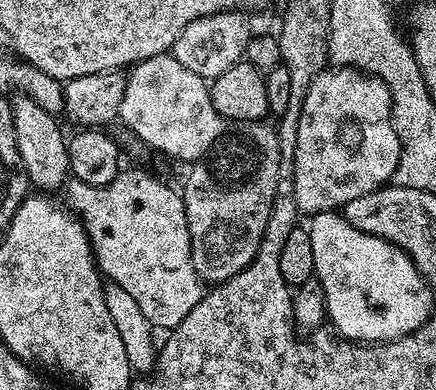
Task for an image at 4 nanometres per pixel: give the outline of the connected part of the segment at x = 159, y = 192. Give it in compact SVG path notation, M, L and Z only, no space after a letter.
M142 168L119 171L118 176L108 182L108 186L88 186L88 182L71 179L69 188L69 207L81 220L86 236L90 239L90 248L94 252L99 273L109 283L128 290L128 294L132 294L132 298L140 306L144 318L148 318L155 329L169 330L184 322L185 316L192 311L192 306L196 306L196 302L200 302L204 295L204 281L192 266L188 218L181 195Z

